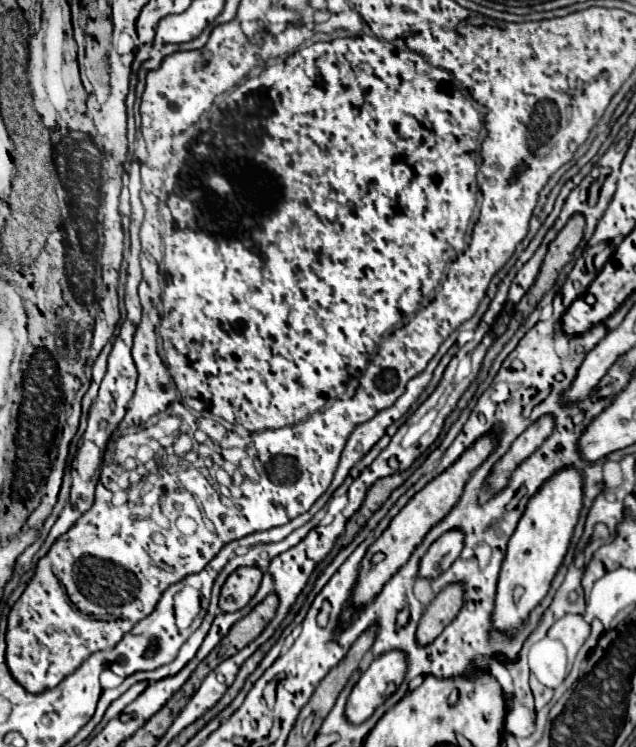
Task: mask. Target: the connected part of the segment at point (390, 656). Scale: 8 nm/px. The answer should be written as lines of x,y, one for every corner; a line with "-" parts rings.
390,651
372,661
372,665
362,673
360,681
354,685
348,703
346,703
346,719
354,725
364,723
372,717
372,713
386,701
386,689
390,683
398,687
404,679
406,661
402,651

